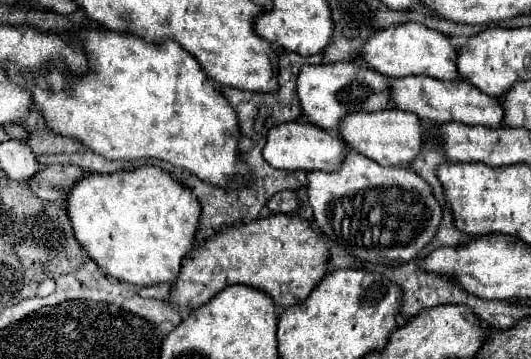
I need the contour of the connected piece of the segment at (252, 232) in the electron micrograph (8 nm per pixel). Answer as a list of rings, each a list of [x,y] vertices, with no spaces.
[[[269,214],[267,218],[259,218],[249,224],[229,228],[225,232],[217,232],[215,238],[193,248],[191,256],[185,258],[181,276],[175,280],[175,290],[171,292],[169,302],[171,304],[175,302],[177,306],[199,308],[207,304],[223,288],[233,286],[233,284],[245,284],[245,286],[253,286],[253,288],[267,292],[275,300],[277,306],[289,308],[289,306],[303,302],[317,288],[317,284],[329,272],[329,258],[331,258],[331,252],[323,240],[323,234],[315,230],[311,222],[307,222],[301,216],[291,216],[291,214]]]

